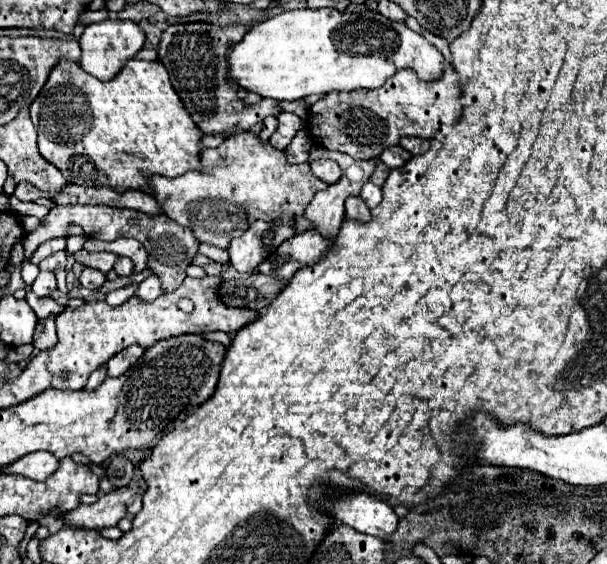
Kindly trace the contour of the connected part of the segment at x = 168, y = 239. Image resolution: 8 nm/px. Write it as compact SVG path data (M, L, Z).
M55 204L51 208L49 216L43 218L43 226L37 232L31 232L25 236L25 240L23 240L25 256L29 258L37 250L37 246L49 238L67 236L69 226L73 226L73 224L81 226L87 236L107 240L107 242L117 240L119 236L131 236L131 238L141 240L141 244L145 246L145 250L149 254L149 268L157 276L161 276L165 292L175 290L183 282L185 268L189 266L189 260L197 254L197 248L199 248L199 242L195 240L191 228L179 226L165 214L143 214L139 210L113 208L113 206L105 206L105 204L69 204L69 206Z

